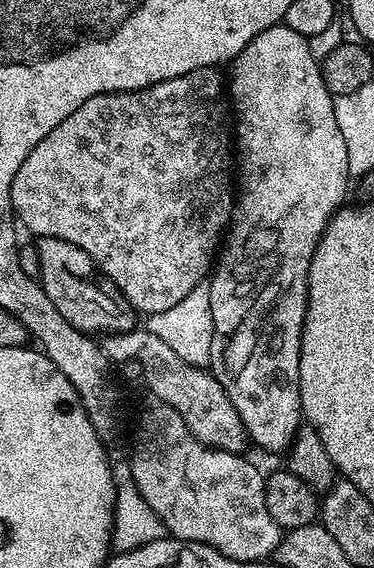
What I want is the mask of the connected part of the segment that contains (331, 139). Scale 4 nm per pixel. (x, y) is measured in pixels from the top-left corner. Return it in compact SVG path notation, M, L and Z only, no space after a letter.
M277 24L261 31L249 44L239 52L231 69L229 77L229 105L235 108L235 125L233 121L233 145L237 150L237 196L233 201L233 212L230 222L221 241L221 252L213 265L209 277L211 290L209 303L213 311L213 351L209 370L216 377L221 387L228 393L229 402L240 415L241 423L246 429L246 436L256 441L263 449L271 453L282 454L290 449L295 432L301 427L303 404L299 394L299 347L303 334L303 319L307 310L307 275L313 251L325 231L327 222L335 216L337 210L344 204L343 196L347 193L349 174L347 164L349 155L345 151L345 139L341 135L341 127L337 127L335 114L335 97L325 87L323 70L320 62L310 50L308 38L302 37L288 25Z

